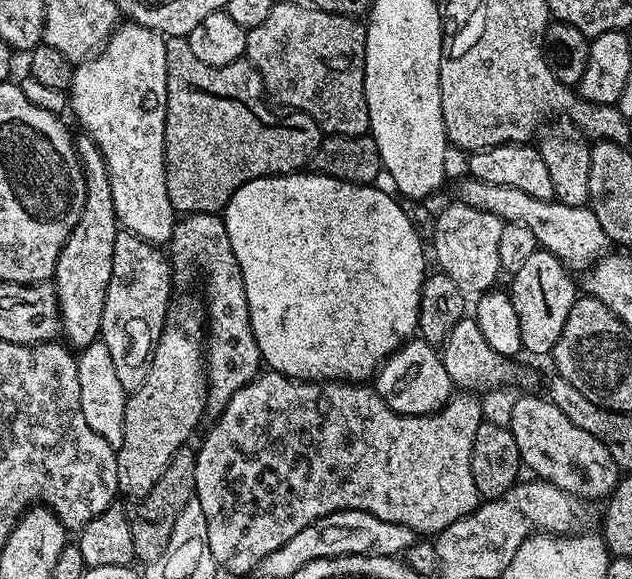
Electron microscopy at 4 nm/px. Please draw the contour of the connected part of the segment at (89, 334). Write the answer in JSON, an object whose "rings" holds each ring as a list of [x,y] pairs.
{"rings":[[[76,137],[77,157],[85,175],[85,201],[79,222],[71,230],[57,259],[51,283],[57,290],[57,305],[61,311],[63,340],[70,349],[80,350],[101,335],[103,306],[107,286],[111,282],[111,266],[115,254],[115,238],[119,231],[115,202],[111,198],[111,178],[103,154],[91,137]]]}

